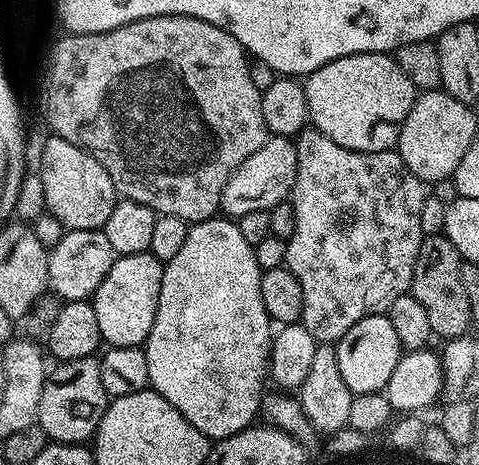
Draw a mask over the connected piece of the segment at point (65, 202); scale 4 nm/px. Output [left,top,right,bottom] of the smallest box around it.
[41,135,119,230]

